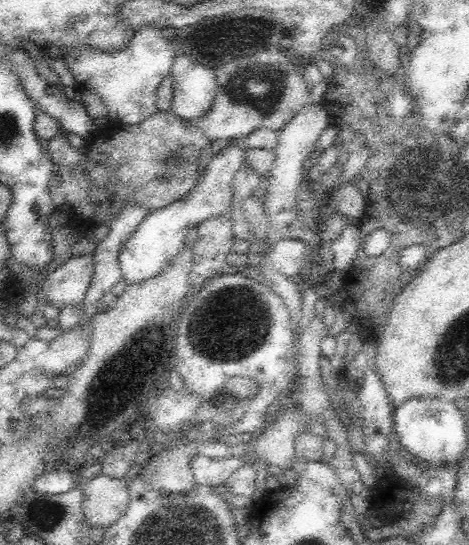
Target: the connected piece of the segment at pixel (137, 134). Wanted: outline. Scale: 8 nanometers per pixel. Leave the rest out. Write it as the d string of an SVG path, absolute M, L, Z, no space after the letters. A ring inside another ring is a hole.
M171 109L167 111L155 111L154 115L147 117L137 125L120 125L115 121L109 121L107 127L100 126L93 132L91 139L85 139L86 154L92 161L104 165L110 169L113 177L110 178L110 195L115 201L123 201L126 205L137 205L150 211L163 209L170 203L183 199L193 186L198 182L199 162L201 151L211 146L212 141L203 134L201 128L197 128L193 122L185 121L177 116Z

